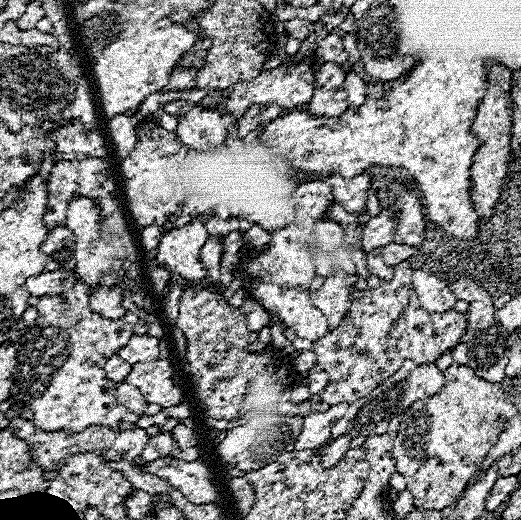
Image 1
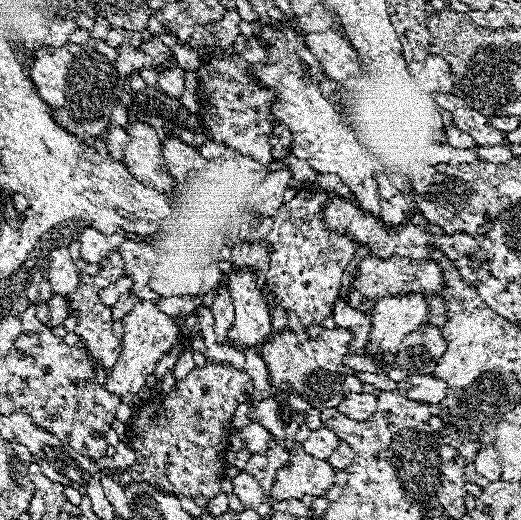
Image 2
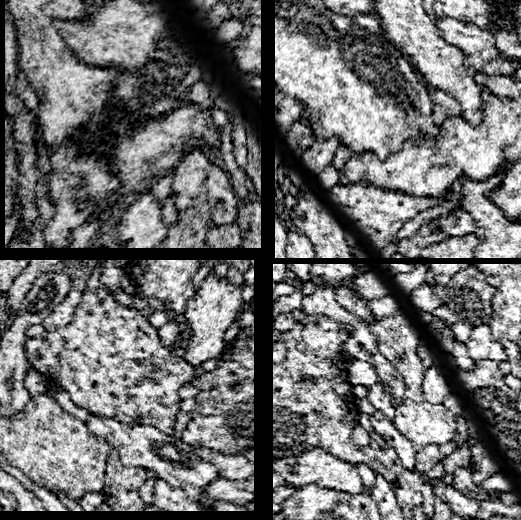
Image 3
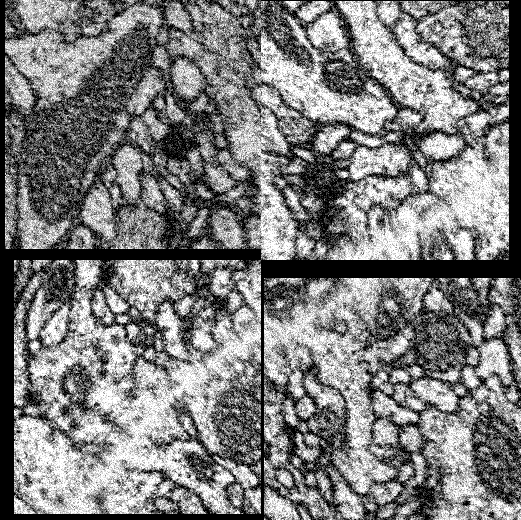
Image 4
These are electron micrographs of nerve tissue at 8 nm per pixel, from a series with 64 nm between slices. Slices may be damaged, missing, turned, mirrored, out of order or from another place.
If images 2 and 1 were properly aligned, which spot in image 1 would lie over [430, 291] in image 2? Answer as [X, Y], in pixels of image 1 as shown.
[61, 186]

